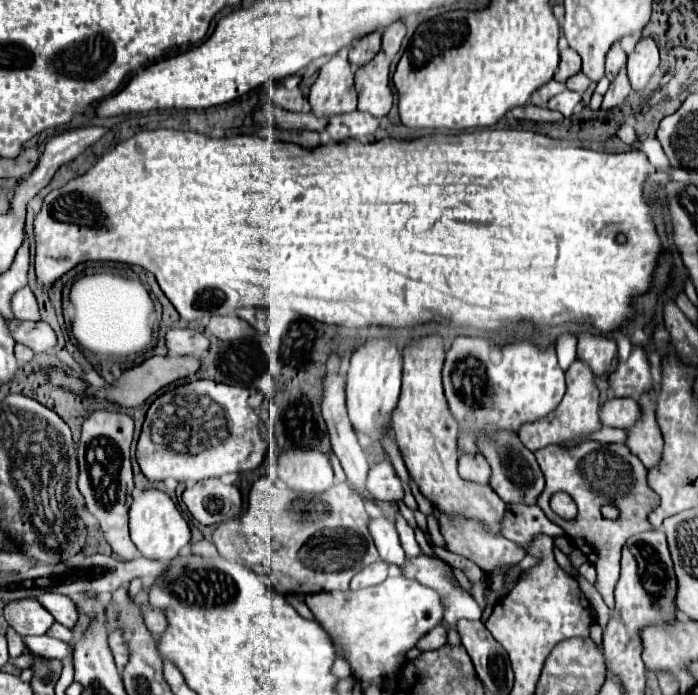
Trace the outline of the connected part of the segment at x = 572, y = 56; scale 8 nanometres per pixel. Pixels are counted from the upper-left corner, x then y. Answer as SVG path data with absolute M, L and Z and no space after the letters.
M567 47L567 49L563 49L561 51L561 63L559 63L559 69L557 69L557 73L555 73L555 79L557 81L567 81L573 73L579 73L581 71L581 57L571 49L571 47Z

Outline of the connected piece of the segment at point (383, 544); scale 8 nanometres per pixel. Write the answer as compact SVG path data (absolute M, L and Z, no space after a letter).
M385 515L373 517L369 521L369 533L371 533L383 561L387 561L389 565L395 565L395 567L405 567L407 559L405 559L403 547L399 543L399 535L397 535L393 519L389 519Z

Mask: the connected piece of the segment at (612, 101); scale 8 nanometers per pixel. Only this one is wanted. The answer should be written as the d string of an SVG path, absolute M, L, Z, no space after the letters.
M621 67L621 71L617 73L617 77L615 77L615 79L611 81L611 85L609 85L601 107L603 107L603 109L611 109L611 107L623 103L625 97L629 95L629 91L631 91L631 83L629 83L629 77L627 77L627 73L625 73L625 67Z

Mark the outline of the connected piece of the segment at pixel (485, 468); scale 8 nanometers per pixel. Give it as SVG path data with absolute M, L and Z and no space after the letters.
M459 453L459 475L469 481L477 483L489 483L489 463L481 453Z

